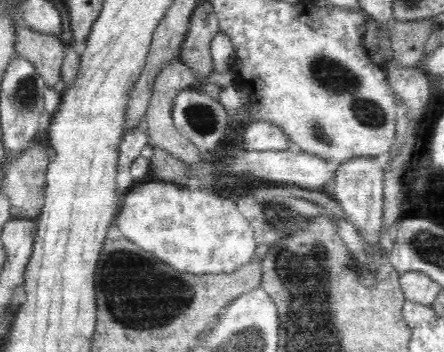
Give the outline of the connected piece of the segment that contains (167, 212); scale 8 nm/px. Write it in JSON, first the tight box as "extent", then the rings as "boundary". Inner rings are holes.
{"extent":[114,181,259,275],"boundary":[[[153,181],[141,184],[135,188],[132,188],[124,197],[121,198],[121,204],[119,211],[114,218],[114,223],[121,230],[124,237],[131,240],[135,245],[141,247],[141,249],[153,253],[155,257],[159,257],[161,261],[165,261],[167,265],[171,265],[173,269],[177,271],[183,271],[183,273],[195,273],[195,275],[205,274],[230,274],[237,271],[243,265],[251,262],[255,258],[255,248],[259,243],[255,242],[255,234],[253,234],[253,226],[249,223],[249,220],[239,212],[237,204],[231,198],[225,196],[218,196],[217,194],[211,194],[203,189],[199,189],[194,186],[192,188],[186,188],[181,185],[175,184],[169,181]]]}

